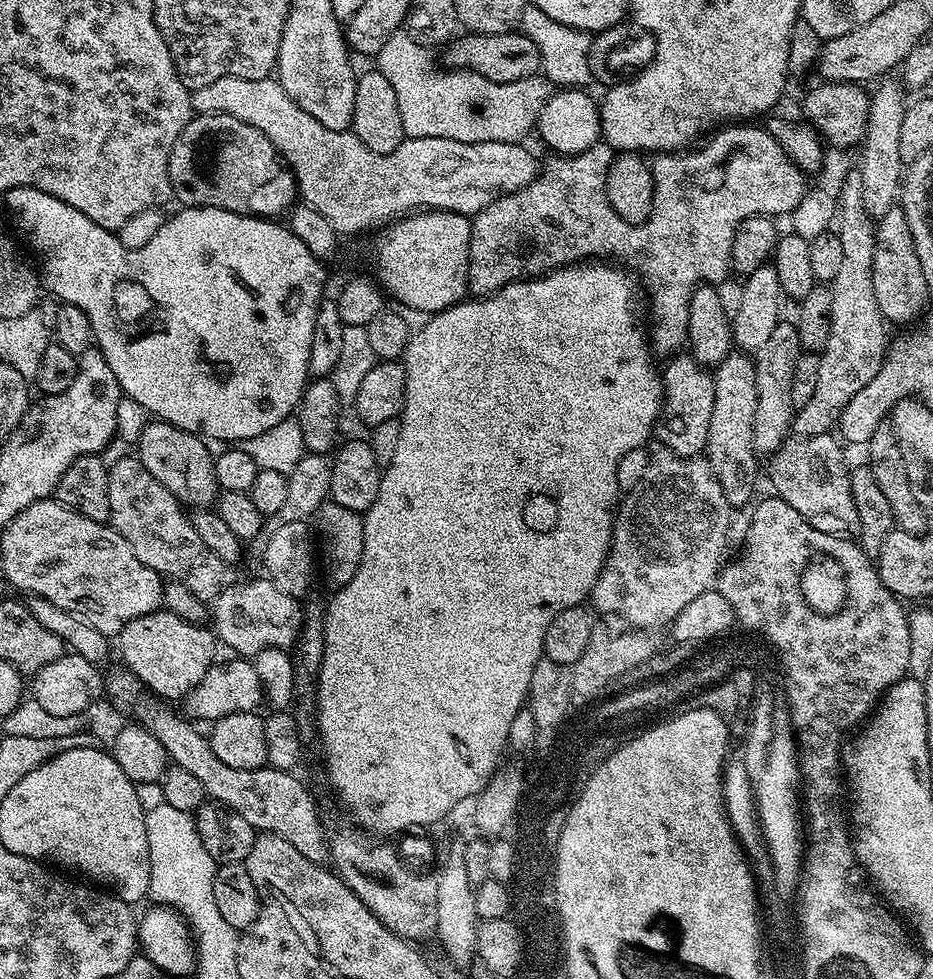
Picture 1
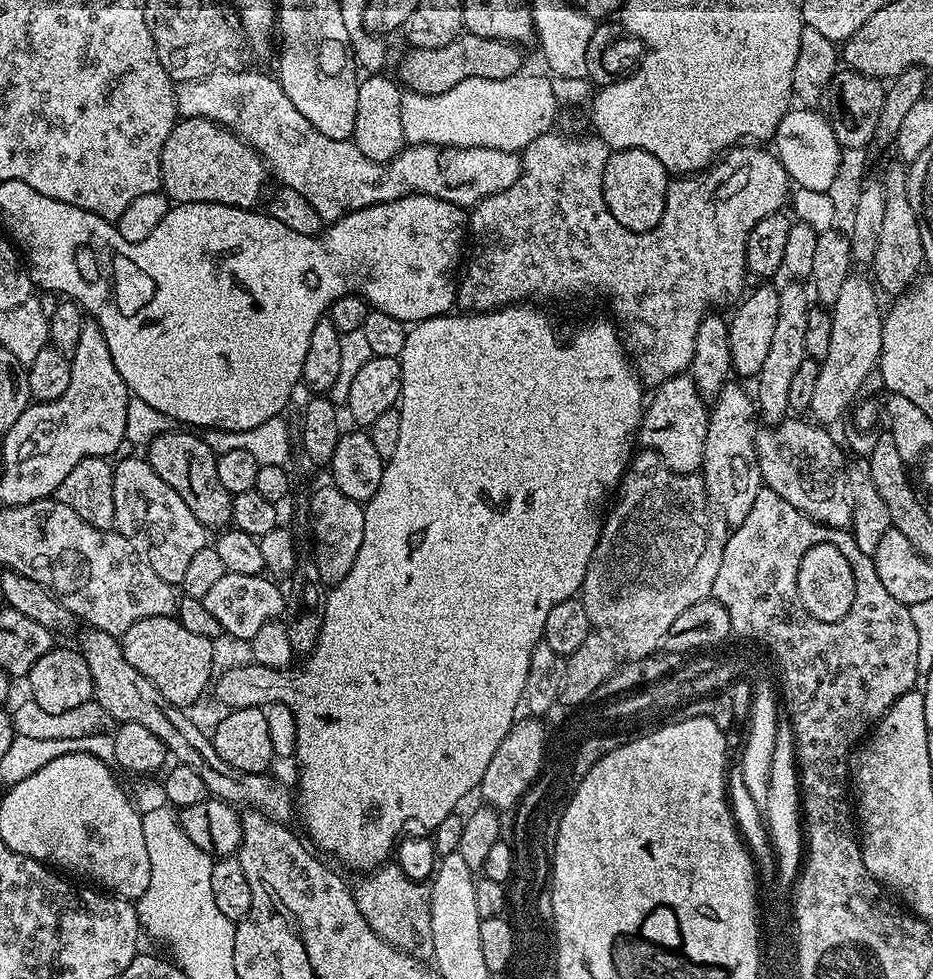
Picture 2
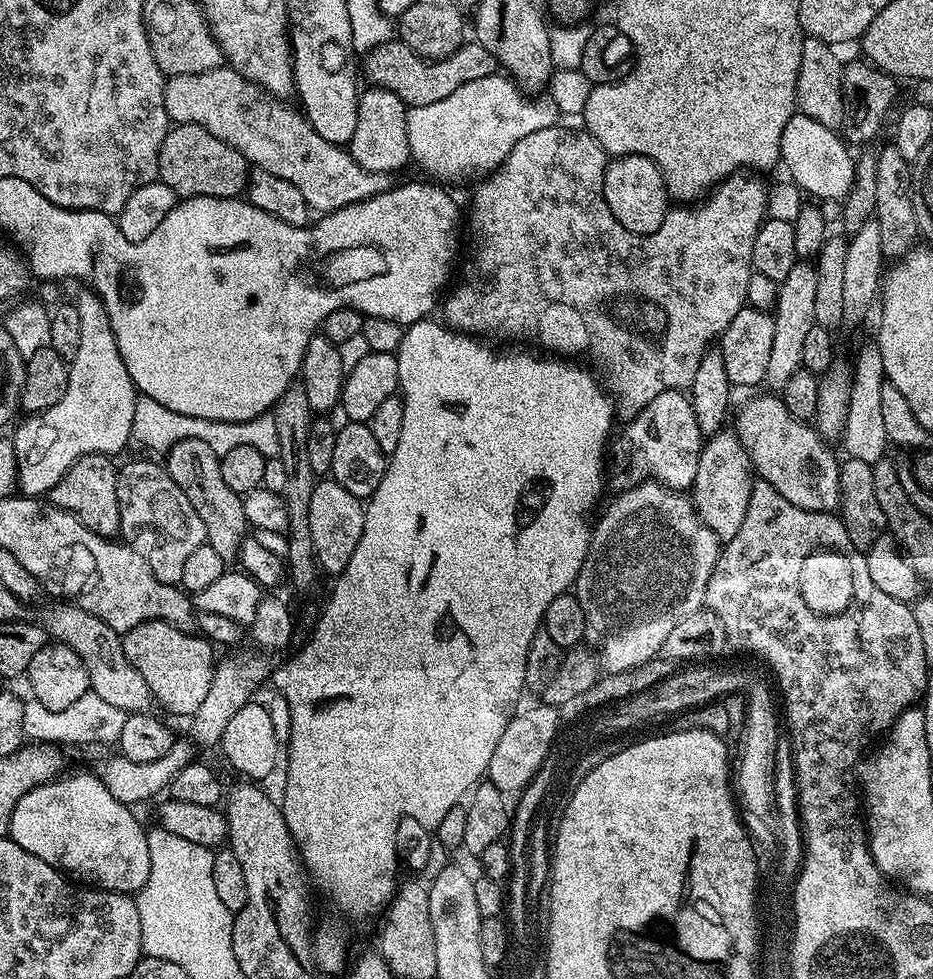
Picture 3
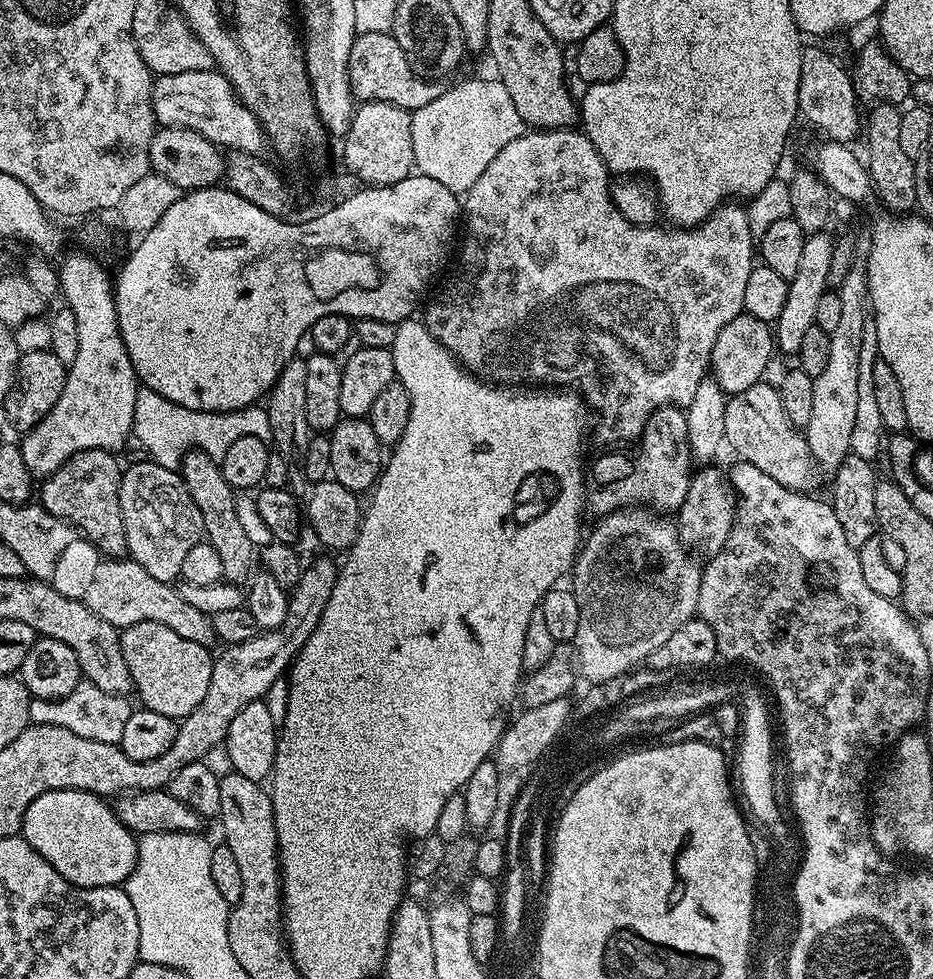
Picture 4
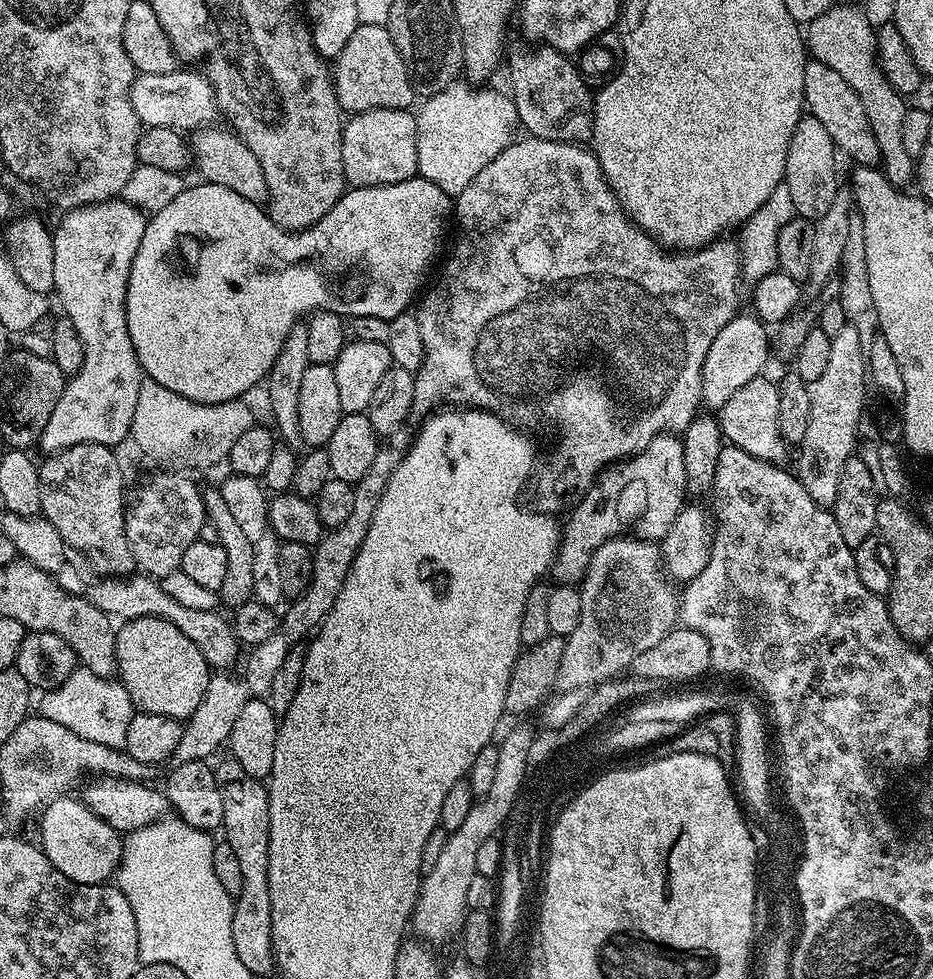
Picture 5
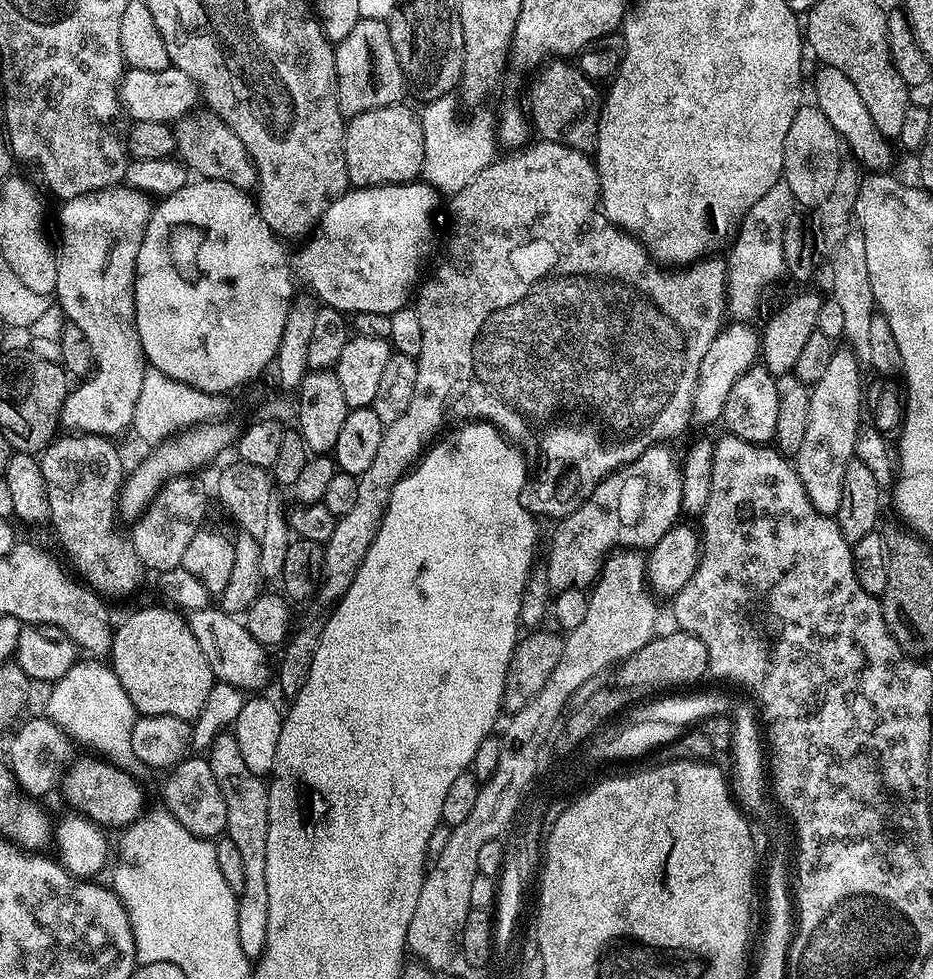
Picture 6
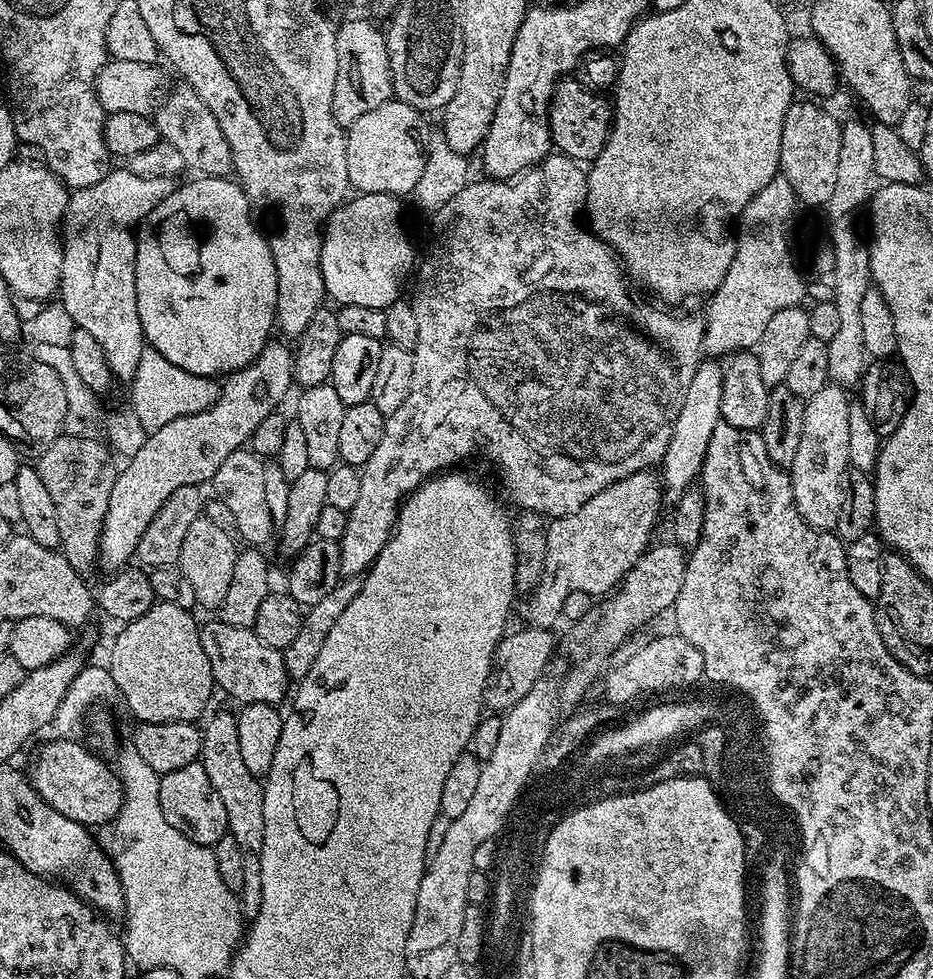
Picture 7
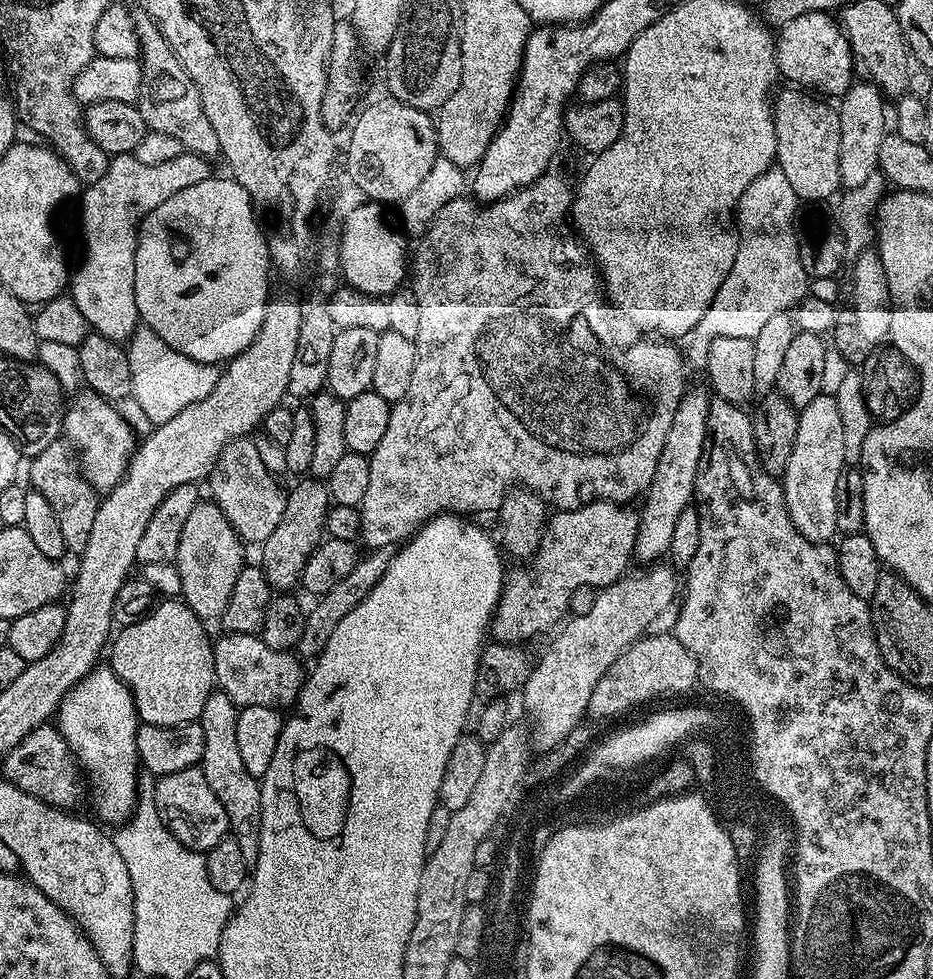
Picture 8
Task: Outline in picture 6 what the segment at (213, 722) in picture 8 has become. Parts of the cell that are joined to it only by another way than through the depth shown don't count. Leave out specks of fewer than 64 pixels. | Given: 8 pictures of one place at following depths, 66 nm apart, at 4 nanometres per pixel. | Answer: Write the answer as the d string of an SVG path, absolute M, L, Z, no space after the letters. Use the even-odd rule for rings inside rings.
M231 731L217 733L212 744L206 750L206 759L210 770L214 770L214 782L218 782L218 790L222 790L222 798L226 798L226 838L238 846L242 854L242 863L246 882L242 882L242 890L236 897L238 910L238 942L242 942L242 950L250 958L259 957L263 951L266 936L266 914L270 914L270 894L266 894L266 834L268 833L268 784L261 777L250 774L242 753L238 751L238 742Z

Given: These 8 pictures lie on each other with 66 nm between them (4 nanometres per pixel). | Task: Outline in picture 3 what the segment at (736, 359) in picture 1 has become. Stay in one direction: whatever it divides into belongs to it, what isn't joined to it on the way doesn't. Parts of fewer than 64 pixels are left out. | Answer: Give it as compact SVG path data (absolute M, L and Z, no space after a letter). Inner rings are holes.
M721 430L705 439L698 458L698 474L694 474L690 495L700 521L713 528L721 542L727 542L734 538L734 534L738 534L742 518L746 518L746 506L753 483L753 469L735 431Z

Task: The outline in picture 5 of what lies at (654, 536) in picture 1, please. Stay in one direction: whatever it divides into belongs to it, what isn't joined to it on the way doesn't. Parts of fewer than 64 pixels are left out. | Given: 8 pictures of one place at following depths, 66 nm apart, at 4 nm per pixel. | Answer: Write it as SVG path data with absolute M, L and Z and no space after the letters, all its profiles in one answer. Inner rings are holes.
M625 534L598 546L579 585L582 622L564 641L556 688L568 688L616 671L649 644L662 642L680 615L680 596L672 588L673 581L662 571L660 550L653 541Z

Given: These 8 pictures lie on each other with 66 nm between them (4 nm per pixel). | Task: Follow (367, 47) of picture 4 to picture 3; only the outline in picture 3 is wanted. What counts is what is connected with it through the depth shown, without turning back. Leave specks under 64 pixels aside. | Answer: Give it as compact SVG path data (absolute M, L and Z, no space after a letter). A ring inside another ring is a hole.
M393 38L363 57L362 72L368 75L369 85L390 90L398 94L405 106L417 108L430 106L430 102L442 102L442 98L454 94L458 86L466 86L466 82L478 82L478 78L497 75L498 65L494 54L475 42L461 44L457 52L441 60L426 60L410 50L403 40Z

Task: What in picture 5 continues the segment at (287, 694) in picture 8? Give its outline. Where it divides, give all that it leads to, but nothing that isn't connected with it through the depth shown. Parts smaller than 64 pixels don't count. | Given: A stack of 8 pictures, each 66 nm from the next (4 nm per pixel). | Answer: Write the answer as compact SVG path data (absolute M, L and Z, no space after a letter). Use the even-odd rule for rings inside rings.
M133 574L127 578L100 578L95 582L97 584L93 586L92 592L90 591L92 604L101 608L103 612L107 612L109 616L117 621L127 622L137 620L143 616L161 616L162 619L170 621L174 626L178 626L178 630L182 630L186 634L186 638L190 638L190 642L194 642L194 646L198 646L198 650L202 650L202 658L206 658L206 662L216 670L231 669L233 667L231 664L239 658L242 644L237 639L235 628L232 627L227 619L223 620L219 616L219 611L190 610L189 607L180 606L161 588L159 579L143 574Z

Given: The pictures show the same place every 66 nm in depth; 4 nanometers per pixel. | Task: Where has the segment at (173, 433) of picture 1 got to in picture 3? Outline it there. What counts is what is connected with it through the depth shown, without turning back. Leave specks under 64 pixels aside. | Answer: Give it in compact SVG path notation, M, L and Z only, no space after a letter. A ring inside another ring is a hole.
M186 438L182 442L169 448L166 453L166 467L170 478L178 482L178 490L186 494L190 506L198 510L202 518L202 526L206 526L208 535L207 543L217 554L222 554L226 562L232 562L239 557L240 544L246 539L246 533L250 525L244 513L244 501L241 493L230 490L226 481L222 478L222 466L220 457L206 446L199 438Z

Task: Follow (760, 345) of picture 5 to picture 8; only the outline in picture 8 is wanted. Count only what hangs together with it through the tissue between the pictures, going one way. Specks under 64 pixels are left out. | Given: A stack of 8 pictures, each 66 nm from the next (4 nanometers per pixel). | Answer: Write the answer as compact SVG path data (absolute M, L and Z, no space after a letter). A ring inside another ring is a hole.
M689 387L678 402L678 410L674 410L674 422L670 422L670 431L666 433L662 454L658 454L658 466L654 466L654 478L643 497L644 508L639 509L640 525L634 553L637 561L640 559L648 560L644 562L656 562L667 553L670 538L674 535L674 522L678 522L682 510L686 510L693 503L698 466L704 453L706 418L710 403L709 389L704 388Z

